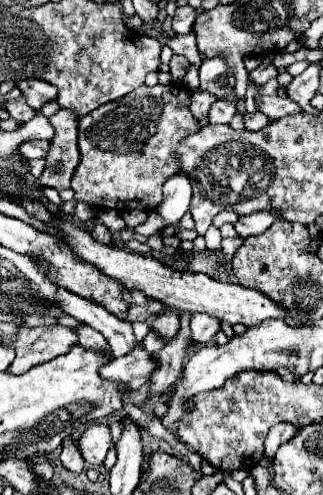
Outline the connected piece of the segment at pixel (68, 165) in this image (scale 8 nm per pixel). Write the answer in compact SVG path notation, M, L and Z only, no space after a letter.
M60 108L54 116L50 116L50 122L56 130L50 150L46 156L46 170L42 172L42 178L38 180L40 186L58 190L62 202L72 200L72 188L70 188L70 176L76 170L76 164L80 162L80 150L78 150L78 116L68 110Z

